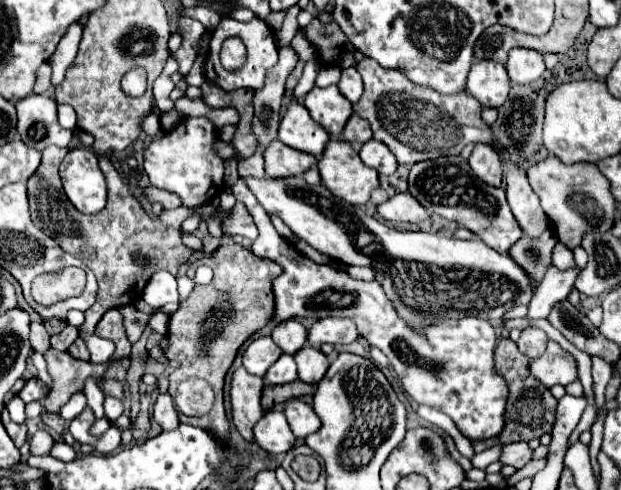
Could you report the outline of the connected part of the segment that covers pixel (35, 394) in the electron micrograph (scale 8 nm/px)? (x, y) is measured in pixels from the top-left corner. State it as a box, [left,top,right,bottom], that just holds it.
[19,379,43,403]

